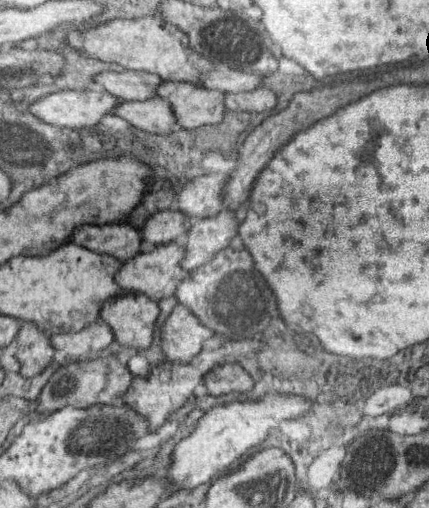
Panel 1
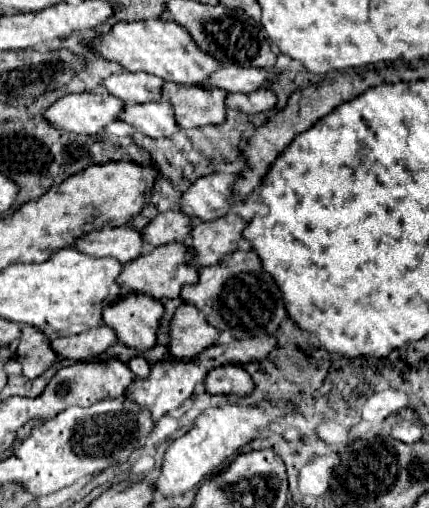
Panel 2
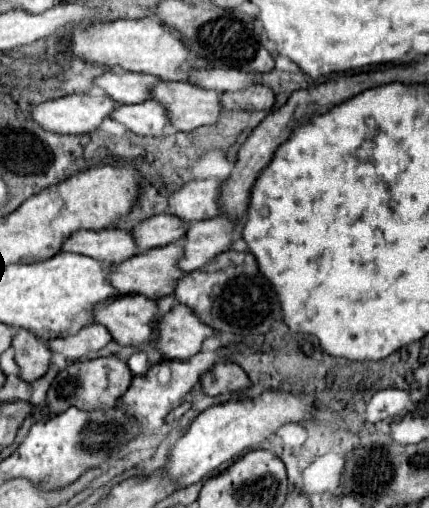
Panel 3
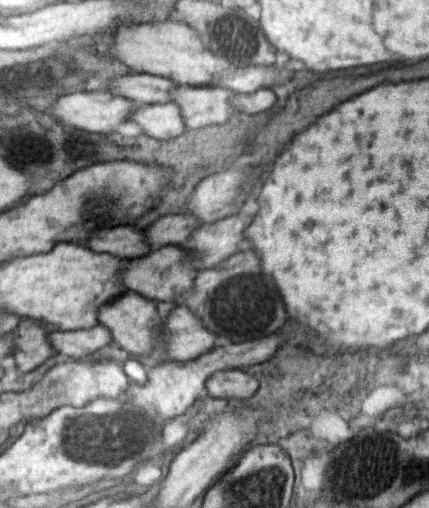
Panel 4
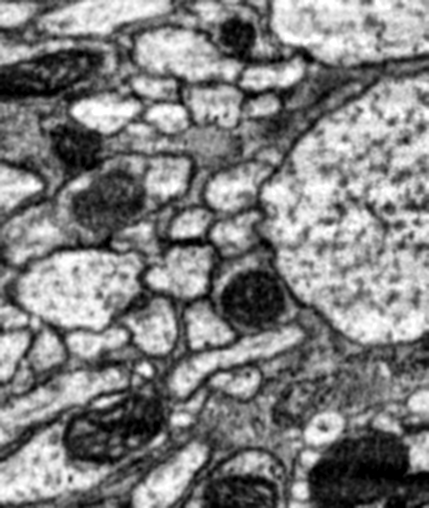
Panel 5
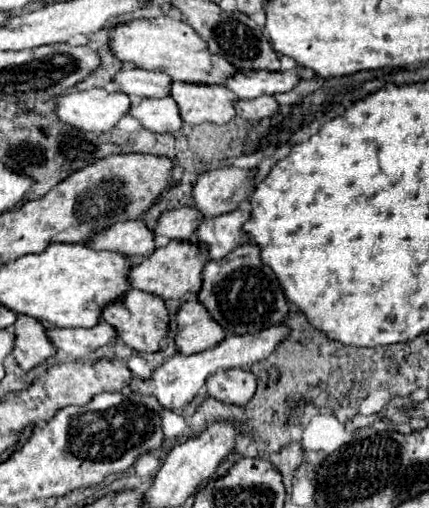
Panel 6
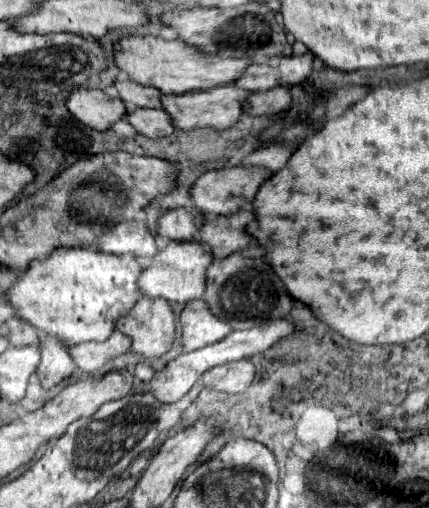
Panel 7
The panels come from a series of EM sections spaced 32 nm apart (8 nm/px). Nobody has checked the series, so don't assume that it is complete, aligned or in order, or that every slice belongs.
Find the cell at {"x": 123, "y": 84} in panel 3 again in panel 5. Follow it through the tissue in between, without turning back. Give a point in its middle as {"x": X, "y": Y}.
{"x": 147, "y": 87}

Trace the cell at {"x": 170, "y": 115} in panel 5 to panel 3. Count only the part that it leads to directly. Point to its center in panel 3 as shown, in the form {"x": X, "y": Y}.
{"x": 145, "y": 119}

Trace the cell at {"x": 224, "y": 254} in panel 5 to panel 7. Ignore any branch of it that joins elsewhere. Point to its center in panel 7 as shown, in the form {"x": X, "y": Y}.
{"x": 225, "y": 235}

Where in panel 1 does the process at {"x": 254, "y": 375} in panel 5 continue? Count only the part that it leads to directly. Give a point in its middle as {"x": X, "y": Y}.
{"x": 229, "y": 378}

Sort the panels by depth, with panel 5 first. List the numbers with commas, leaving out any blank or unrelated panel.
5, 7, 6, 4, 2, 1, 3

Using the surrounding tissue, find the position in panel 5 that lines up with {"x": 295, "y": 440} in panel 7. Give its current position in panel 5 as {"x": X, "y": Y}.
{"x": 303, "y": 446}

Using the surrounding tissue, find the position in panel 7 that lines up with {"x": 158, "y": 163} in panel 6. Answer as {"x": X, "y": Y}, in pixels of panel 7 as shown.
{"x": 146, "y": 164}

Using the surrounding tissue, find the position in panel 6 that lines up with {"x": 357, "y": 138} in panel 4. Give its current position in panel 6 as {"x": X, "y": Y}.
{"x": 364, "y": 144}

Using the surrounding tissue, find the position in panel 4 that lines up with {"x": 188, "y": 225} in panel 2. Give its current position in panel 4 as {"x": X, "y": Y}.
{"x": 185, "y": 229}

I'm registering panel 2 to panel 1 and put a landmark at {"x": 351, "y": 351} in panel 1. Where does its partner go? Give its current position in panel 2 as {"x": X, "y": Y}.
{"x": 349, "y": 351}

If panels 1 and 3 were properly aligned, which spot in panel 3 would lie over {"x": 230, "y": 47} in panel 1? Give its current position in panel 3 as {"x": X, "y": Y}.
{"x": 228, "y": 45}

